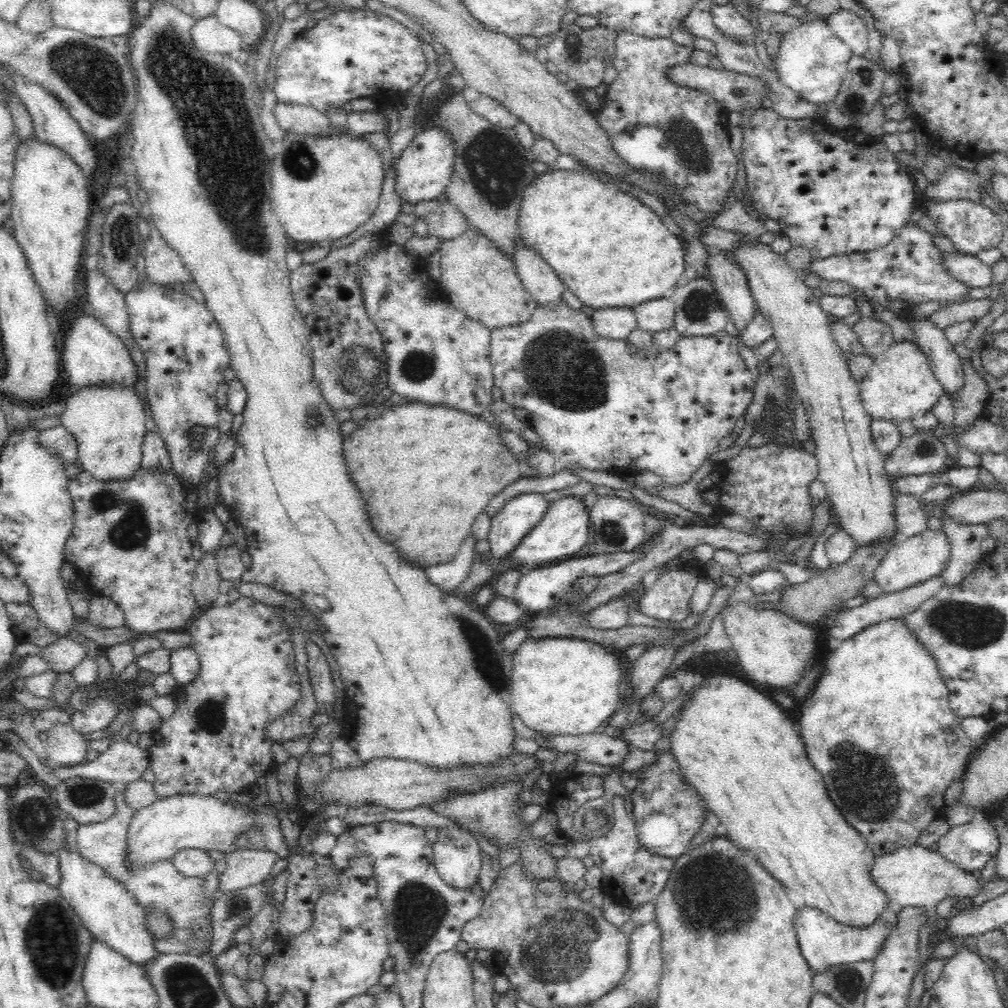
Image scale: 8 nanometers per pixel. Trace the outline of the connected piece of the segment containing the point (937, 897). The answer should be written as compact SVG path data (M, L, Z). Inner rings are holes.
M918 842L912 846L897 848L888 854L875 855L870 877L874 879L878 888L888 895L893 906L918 907L924 910L928 919L937 918L936 905L947 896L972 898L986 884L980 881L978 873L958 868L938 851L930 851L930 848L922 847Z

